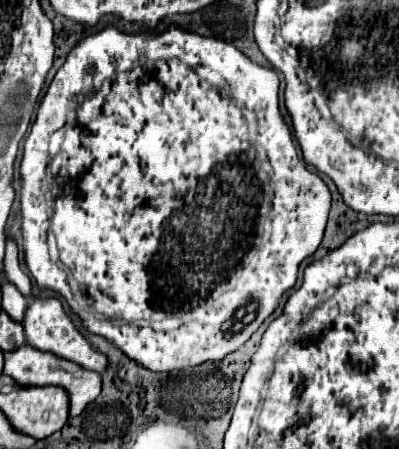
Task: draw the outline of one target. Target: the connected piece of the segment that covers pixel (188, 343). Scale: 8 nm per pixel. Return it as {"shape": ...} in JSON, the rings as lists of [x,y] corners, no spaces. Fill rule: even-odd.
{"shape":[[[111,25],[105,27],[103,31],[95,33],[95,35],[85,37],[67,55],[67,61],[63,63],[63,67],[57,71],[55,79],[51,81],[51,85],[49,85],[49,89],[47,89],[47,93],[45,93],[45,97],[43,97],[39,109],[37,109],[35,123],[31,125],[31,131],[27,135],[25,151],[23,151],[23,161],[21,161],[21,177],[23,177],[23,189],[21,189],[23,249],[25,249],[27,267],[31,269],[31,277],[37,281],[37,285],[43,287],[43,289],[55,289],[55,291],[59,291],[69,301],[71,310],[82,320],[85,320],[85,325],[87,325],[87,329],[91,333],[99,333],[99,335],[107,337],[119,349],[123,349],[125,355],[129,355],[131,359],[137,359],[137,363],[141,363],[143,367],[147,367],[151,371],[181,372],[193,368],[195,365],[201,365],[205,361],[219,361],[227,353],[239,349],[259,329],[259,325],[273,313],[273,309],[277,307],[277,303],[283,297],[283,293],[289,291],[295,285],[299,263],[305,257],[313,255],[317,251],[319,243],[321,243],[321,237],[323,237],[323,231],[325,231],[325,225],[327,225],[327,213],[329,213],[329,207],[331,207],[331,193],[329,193],[327,185],[323,183],[323,179],[317,177],[317,173],[309,171],[305,163],[301,163],[297,147],[293,145],[293,137],[291,137],[291,133],[289,133],[289,129],[287,129],[287,125],[285,125],[285,121],[283,121],[283,117],[279,113],[279,95],[277,93],[279,93],[279,77],[277,77],[277,73],[273,69],[265,69],[265,67],[257,65],[255,61],[247,59],[239,49],[235,49],[233,45],[223,43],[219,39],[203,39],[199,35],[181,31],[177,27],[167,29],[163,35],[125,35],[125,33],[117,31]],[[179,49],[185,49],[185,53],[181,53],[183,61],[189,63],[189,65],[193,65],[193,67],[183,65],[183,63],[179,63],[179,61],[173,59],[175,55],[179,55]],[[79,95],[83,95],[81,97],[83,103],[81,103],[81,107],[77,111],[77,123],[67,129],[65,141],[61,145],[61,153],[59,153],[59,163],[67,163],[67,167],[75,167],[75,175],[69,173],[67,179],[61,181],[63,185],[59,185],[59,187],[53,189],[53,217],[51,217],[49,203],[47,203],[49,201],[47,199],[47,193],[49,193],[47,163],[51,161],[51,157],[49,157],[49,139],[55,133],[55,129],[61,129],[65,125],[67,113],[79,105]],[[241,109],[249,109],[257,117],[257,127],[259,127],[257,133],[255,133],[257,147],[249,143],[247,123],[245,123],[245,119],[241,115]],[[49,217],[51,217],[51,229],[53,229],[53,233],[57,237],[57,245],[59,245],[59,251],[61,251],[59,259],[69,269],[69,273],[73,275],[73,279],[81,287],[87,287],[87,294],[83,294],[82,292],[74,293],[71,285],[69,285],[69,281],[67,281],[67,271],[63,271],[63,267],[59,267],[59,263],[53,263],[51,257],[49,257],[49,243],[47,243]],[[249,299],[257,299],[261,303],[261,309],[257,311],[257,319],[251,321],[249,325],[245,325],[241,331],[225,329],[223,323],[227,319],[231,319],[235,315],[235,311],[239,307],[243,307]],[[95,309],[101,311],[101,313],[105,313],[105,315],[109,315],[109,317],[125,319],[125,321],[139,321],[139,319],[157,321],[157,319],[167,319],[167,317],[175,317],[177,315],[179,319],[183,317],[185,323],[173,325],[173,329],[169,329],[169,331],[155,331],[149,323],[145,323],[141,327],[137,327],[135,323],[119,323],[115,319],[107,319],[107,317],[99,315]]]}

